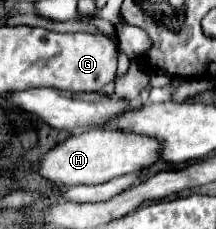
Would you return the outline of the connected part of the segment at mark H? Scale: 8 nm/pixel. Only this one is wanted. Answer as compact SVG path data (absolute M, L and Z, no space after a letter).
M102 126L102 128L92 128L90 132L72 136L64 144L52 148L46 156L42 156L38 174L58 186L102 184L116 176L138 174L150 168L152 164L160 162L160 152L162 152L162 142L152 136Z

